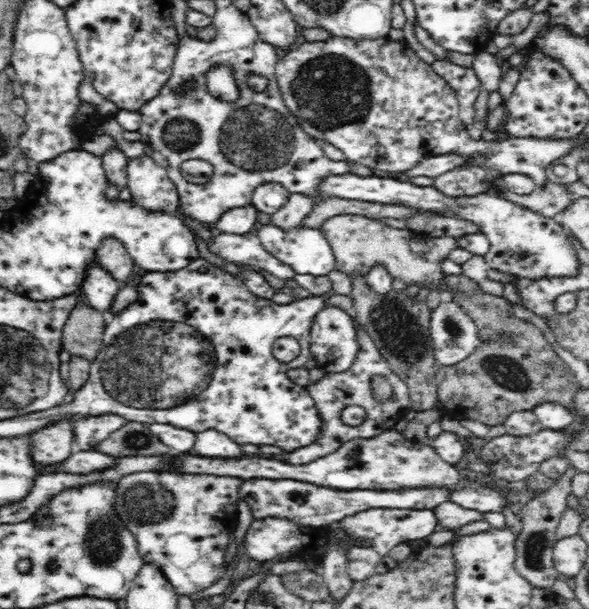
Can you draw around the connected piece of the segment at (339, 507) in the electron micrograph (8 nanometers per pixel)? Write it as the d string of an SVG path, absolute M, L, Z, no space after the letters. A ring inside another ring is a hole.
M266 478L247 479L241 484L240 498L247 501L255 520L261 518L283 518L294 524L308 528L323 529L329 524L345 520L357 512L365 512L369 508L401 508L410 510L431 510L439 504L450 502L450 490L445 487L419 487L401 490L349 490L324 487L321 485L301 482L300 480Z

